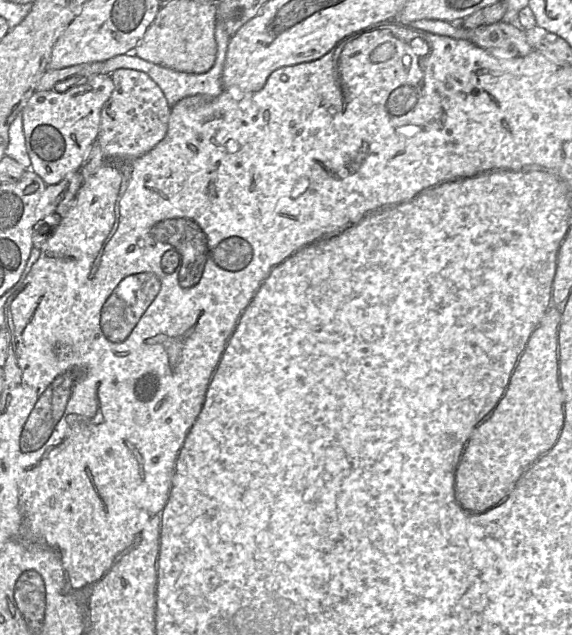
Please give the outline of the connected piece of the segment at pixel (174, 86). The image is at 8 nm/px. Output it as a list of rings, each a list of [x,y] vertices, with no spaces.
[[[216,20],[216,29],[215,29],[215,40],[217,43],[217,54],[213,66],[205,73],[201,74],[191,74],[175,71],[170,68],[166,68],[152,62],[143,60],[133,53],[127,53],[122,55],[114,56],[103,62],[103,71],[100,74],[110,75],[117,69],[126,68],[126,69],[135,69],[146,73],[161,89],[164,94],[168,104],[172,107],[179,100],[193,95],[203,95],[207,97],[217,97],[223,92],[223,86],[221,83],[222,71],[226,59],[226,53],[228,49],[228,44],[231,36],[226,32],[222,22]]]

